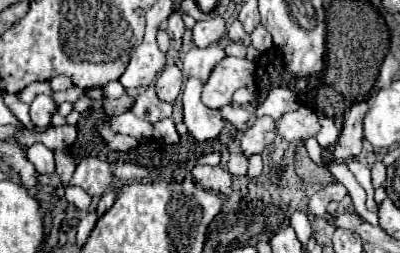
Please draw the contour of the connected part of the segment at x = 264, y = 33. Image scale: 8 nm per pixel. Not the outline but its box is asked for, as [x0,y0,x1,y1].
[251,25,271,51]

